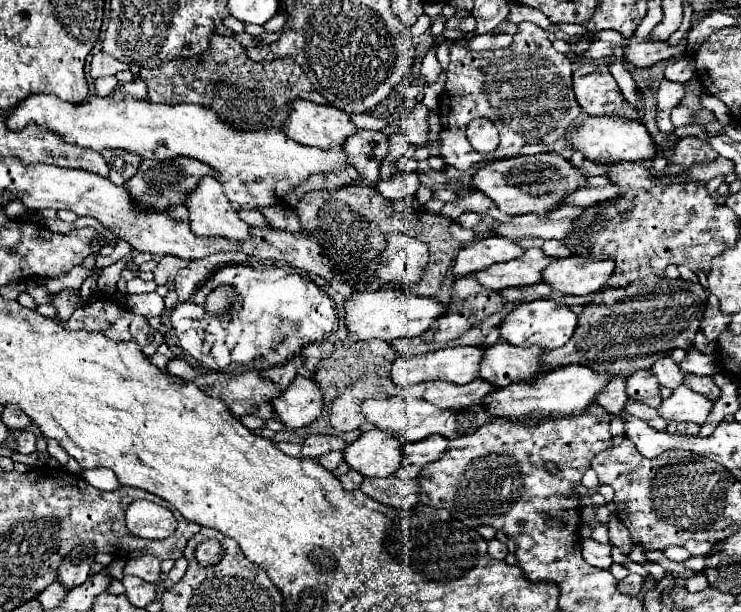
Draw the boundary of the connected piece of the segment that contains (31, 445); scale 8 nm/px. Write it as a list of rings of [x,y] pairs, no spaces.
[[[22,431],[20,437],[18,437],[18,447],[16,447],[18,453],[24,453],[24,455],[30,455],[36,451],[36,437],[30,433],[30,431]]]

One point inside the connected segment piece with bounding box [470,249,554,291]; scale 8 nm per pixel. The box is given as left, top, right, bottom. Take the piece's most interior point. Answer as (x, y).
(525, 270)

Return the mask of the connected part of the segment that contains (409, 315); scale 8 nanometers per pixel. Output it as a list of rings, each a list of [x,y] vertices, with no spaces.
[[[378,289],[378,291],[354,291],[344,301],[346,311],[346,329],[352,341],[368,341],[368,339],[402,339],[416,337],[428,331],[428,327],[444,313],[444,307],[428,297],[408,295],[400,289]]]

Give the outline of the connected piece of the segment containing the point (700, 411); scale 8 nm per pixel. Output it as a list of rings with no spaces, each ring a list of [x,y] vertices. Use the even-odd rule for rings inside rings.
[[[680,385],[674,389],[674,393],[662,401],[658,413],[664,417],[668,423],[670,421],[692,421],[702,425],[706,421],[706,415],[712,409],[712,401],[702,397],[700,393],[694,393],[692,389]]]

